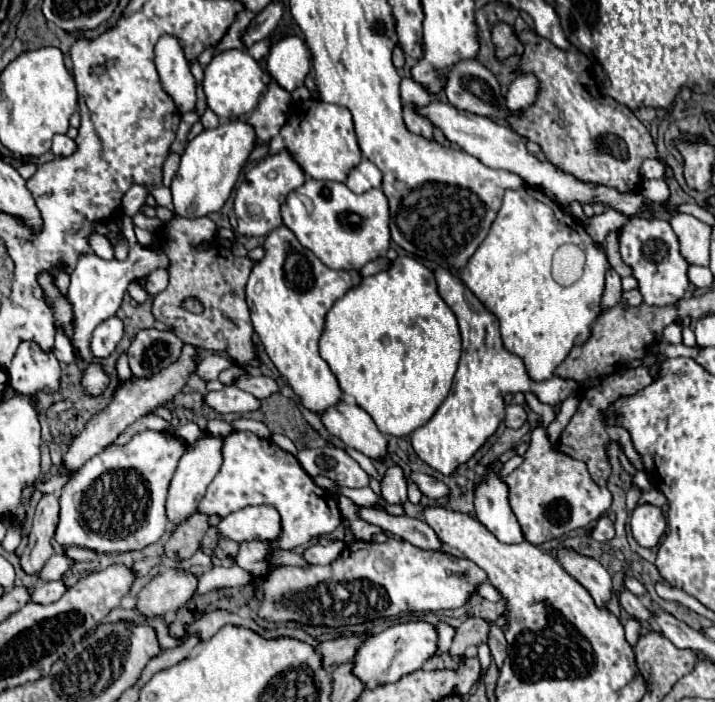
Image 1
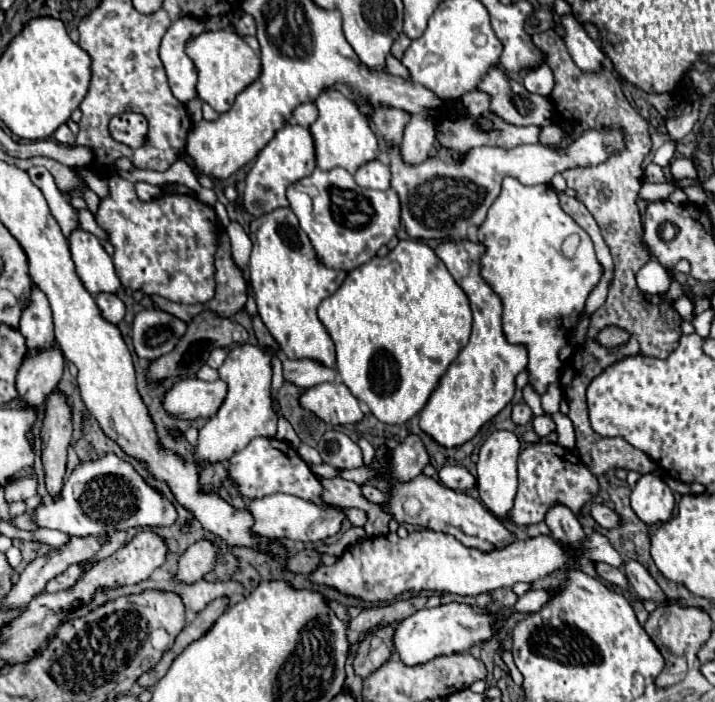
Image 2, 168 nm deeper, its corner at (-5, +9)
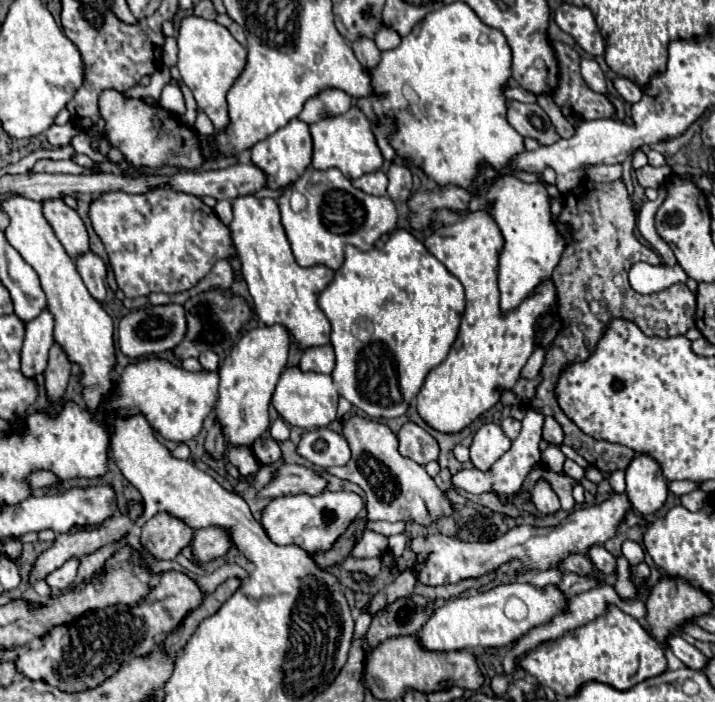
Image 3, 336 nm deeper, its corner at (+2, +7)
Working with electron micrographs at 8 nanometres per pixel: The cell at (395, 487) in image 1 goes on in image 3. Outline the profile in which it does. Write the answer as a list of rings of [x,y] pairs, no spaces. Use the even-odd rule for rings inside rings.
[[[406,422],[400,428],[398,440],[400,440],[400,452],[402,452],[402,456],[412,458],[420,466],[436,460],[438,454],[440,454],[438,442],[424,428],[420,428],[414,422]]]

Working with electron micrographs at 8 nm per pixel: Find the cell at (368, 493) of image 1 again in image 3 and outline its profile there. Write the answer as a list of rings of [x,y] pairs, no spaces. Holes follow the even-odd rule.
[[[322,492],[320,496],[282,496],[274,498],[262,512],[262,526],[280,546],[300,546],[308,552],[326,552],[352,524],[364,500],[354,492]]]

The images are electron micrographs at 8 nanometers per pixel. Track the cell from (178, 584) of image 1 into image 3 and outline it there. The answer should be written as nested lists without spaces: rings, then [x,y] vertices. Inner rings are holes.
[[[208,526],[196,530],[196,536],[192,540],[192,552],[198,558],[198,562],[208,562],[214,558],[224,556],[232,546],[232,538],[226,528],[220,526]]]

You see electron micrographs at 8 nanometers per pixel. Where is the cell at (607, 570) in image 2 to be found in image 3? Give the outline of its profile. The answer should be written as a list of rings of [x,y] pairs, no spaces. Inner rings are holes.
[[[572,554],[572,556],[566,556],[564,558],[564,564],[560,566],[562,570],[568,570],[568,572],[576,572],[576,574],[590,574],[594,568],[592,568],[592,562],[582,556],[582,554]]]

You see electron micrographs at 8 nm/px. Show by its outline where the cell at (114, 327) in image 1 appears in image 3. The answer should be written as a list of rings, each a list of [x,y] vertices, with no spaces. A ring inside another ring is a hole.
[[[84,252],[84,254],[76,256],[76,268],[78,268],[78,274],[82,276],[88,292],[98,302],[102,302],[106,298],[106,286],[104,286],[106,266],[104,266],[104,262],[94,252]]]

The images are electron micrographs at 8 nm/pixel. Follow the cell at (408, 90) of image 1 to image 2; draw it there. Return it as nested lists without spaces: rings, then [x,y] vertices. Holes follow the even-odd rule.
[[[393,56],[387,58],[387,72],[393,76],[399,76],[399,78],[409,78],[409,70],[401,64],[401,60],[397,60]]]

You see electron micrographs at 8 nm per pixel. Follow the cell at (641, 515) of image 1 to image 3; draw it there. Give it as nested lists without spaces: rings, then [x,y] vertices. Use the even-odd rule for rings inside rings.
[[[636,454],[626,468],[626,494],[632,508],[648,516],[658,512],[668,496],[668,484],[660,464],[648,454]]]

